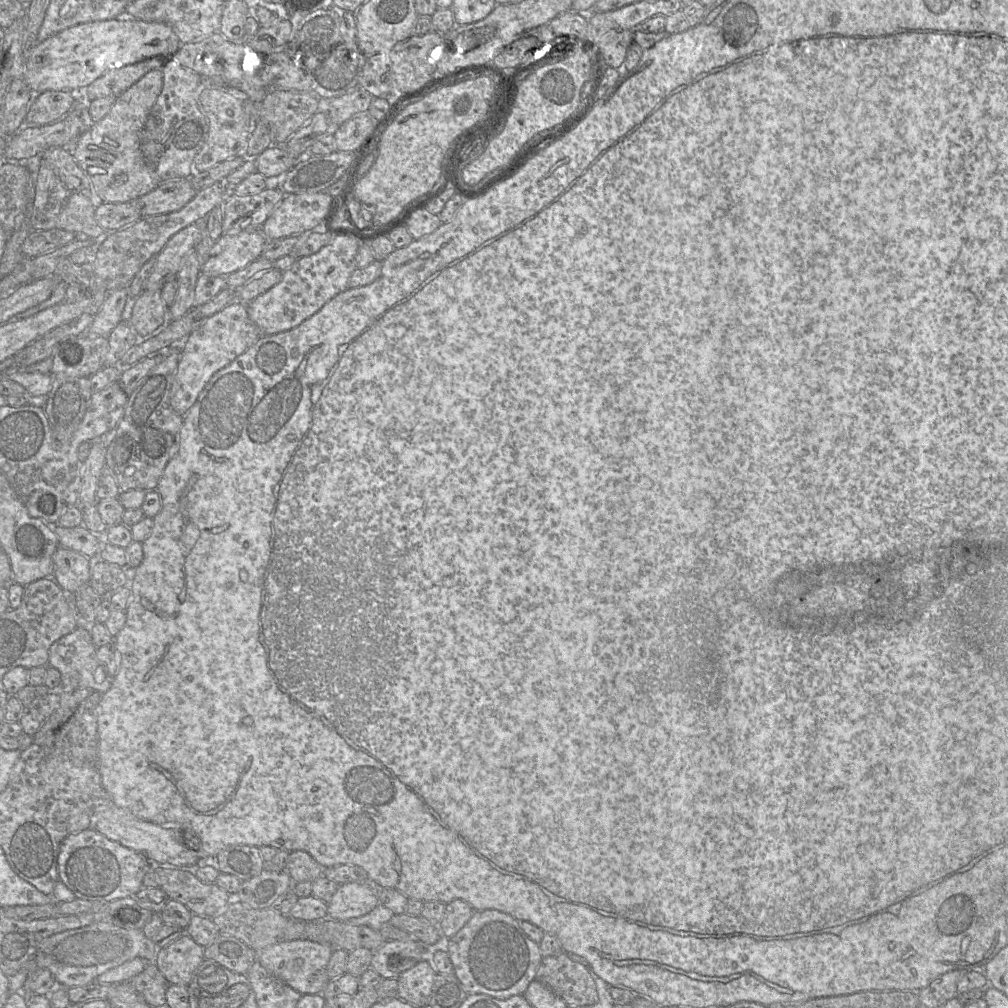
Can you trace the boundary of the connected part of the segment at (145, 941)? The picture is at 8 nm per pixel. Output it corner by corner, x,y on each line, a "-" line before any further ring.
99,922
45,938
38,944
33,962
38,969
48,969
53,974
56,986
73,988
93,983
104,972
137,957
154,963
158,951
153,940
147,938
142,930
128,930

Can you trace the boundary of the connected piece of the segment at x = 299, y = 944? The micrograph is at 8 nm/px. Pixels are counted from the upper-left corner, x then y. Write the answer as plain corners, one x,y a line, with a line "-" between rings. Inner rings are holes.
307,939
278,942
256,952
256,959
270,973
288,984
291,988
303,994
321,994
330,979
327,966
334,948

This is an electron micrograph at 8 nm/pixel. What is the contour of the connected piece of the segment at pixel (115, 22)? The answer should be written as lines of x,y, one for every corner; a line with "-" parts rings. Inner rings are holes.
124,11
114,19
74,25
37,43
26,61
23,79
33,93
75,91
83,97
83,90
108,71
154,56
172,57
181,45
168,24
138,20

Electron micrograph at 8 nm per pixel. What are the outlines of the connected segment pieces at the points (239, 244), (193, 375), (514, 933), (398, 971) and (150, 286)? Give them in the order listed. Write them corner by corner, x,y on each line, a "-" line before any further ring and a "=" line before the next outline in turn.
260,228
222,235
206,255
200,271
211,276
227,277
257,260
267,241
=
232,301
179,344
180,360
170,390
170,404
177,414
185,416
211,377
261,339
262,332
249,318
247,304
=
494,909
475,911
470,920
448,941
448,954
454,973
468,995
486,994
497,999
523,995
535,979
543,958
539,944
522,930
520,921
508,913
=
413,939
387,940
373,952
371,968
383,979
398,979
405,971
426,958
426,946
=
191,224
173,235
156,256
152,273
146,280
144,290
161,290
163,285
176,278
177,272
186,254
195,249
200,227

